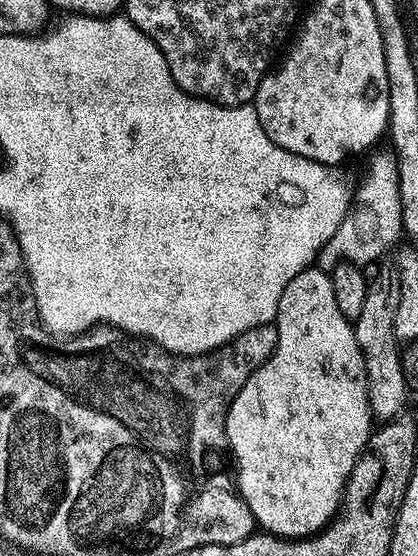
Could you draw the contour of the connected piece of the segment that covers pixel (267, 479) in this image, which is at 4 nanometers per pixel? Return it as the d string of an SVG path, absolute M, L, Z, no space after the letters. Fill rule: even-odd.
M309 269L298 273L298 277L294 277L294 281L286 285L282 297L278 300L278 313L274 326L278 333L278 345L272 356L250 377L250 381L242 385L238 397L234 397L226 417L224 438L227 450L232 450L232 455L236 458L235 486L238 488L240 498L250 509L255 526L269 535L278 535L282 539L306 539L323 531L336 518L342 507L344 486L348 484L354 465L360 460L365 447L368 446L368 436L374 430L374 416L368 400L368 374L364 364L364 354L356 340L353 320L347 319L342 309L338 309L338 301L334 297L334 285L329 272Z

